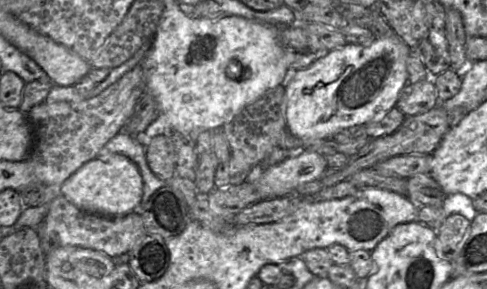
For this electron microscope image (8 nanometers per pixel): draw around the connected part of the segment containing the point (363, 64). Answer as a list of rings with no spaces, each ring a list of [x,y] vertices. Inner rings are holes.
[[[396,34],[376,38],[371,44],[363,46],[348,44],[318,55],[308,67],[292,71],[282,85],[286,95],[286,128],[300,139],[331,139],[344,129],[364,125],[396,107],[402,89],[408,84],[406,68],[411,49]]]

